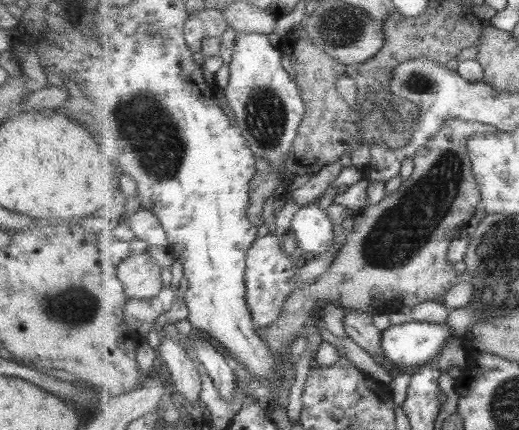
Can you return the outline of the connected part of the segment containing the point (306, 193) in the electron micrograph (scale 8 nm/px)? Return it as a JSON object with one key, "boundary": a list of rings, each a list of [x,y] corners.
{"boundary":[[[339,161],[329,163],[329,165],[323,167],[316,175],[309,176],[303,180],[300,187],[290,193],[293,201],[297,205],[303,206],[317,201],[327,191],[327,187],[339,177],[341,171],[343,171],[343,166],[340,165]]]}

